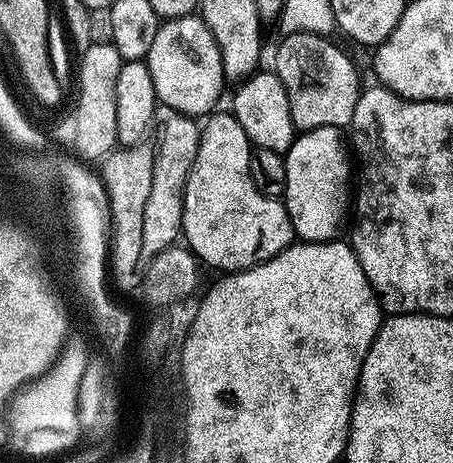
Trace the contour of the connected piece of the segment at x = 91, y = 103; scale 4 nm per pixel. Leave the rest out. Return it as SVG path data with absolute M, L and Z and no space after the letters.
M94 42L77 60L77 88L79 97L73 100L73 106L79 109L77 125L72 129L68 141L70 147L76 148L84 161L102 161L116 151L117 138L117 74L121 74L121 66L125 63L115 45L110 42Z

